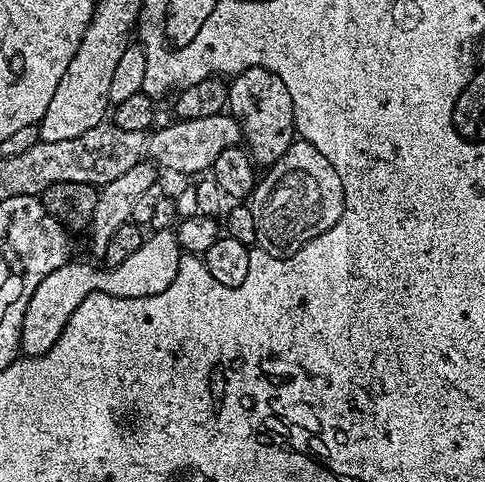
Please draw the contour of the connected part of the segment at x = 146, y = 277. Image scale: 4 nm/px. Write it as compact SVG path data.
M159 228L150 235L143 239L140 249L131 257L124 258L119 266L112 268L102 266L97 272L90 264L74 262L69 265L70 277L67 280L47 278L40 282L40 286L36 286L26 311L27 321L35 320L34 328L38 331L38 337L34 340L35 353L46 352L50 345L57 342L68 318L72 318L76 306L80 306L80 302L84 302L84 298L90 292L98 291L118 298L142 298L155 297L156 294L168 290L168 286L172 286L172 281L179 270L180 258L184 255L179 246L177 233L171 228Z

